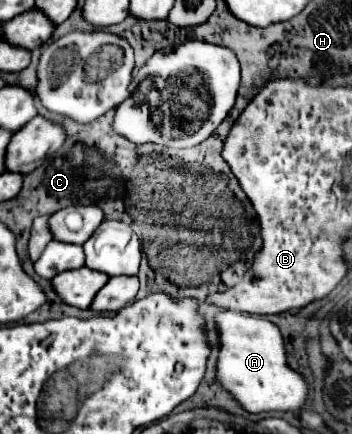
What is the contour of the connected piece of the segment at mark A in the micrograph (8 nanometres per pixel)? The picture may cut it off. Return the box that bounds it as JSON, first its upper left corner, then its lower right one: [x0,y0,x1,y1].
[215,311,307,415]

